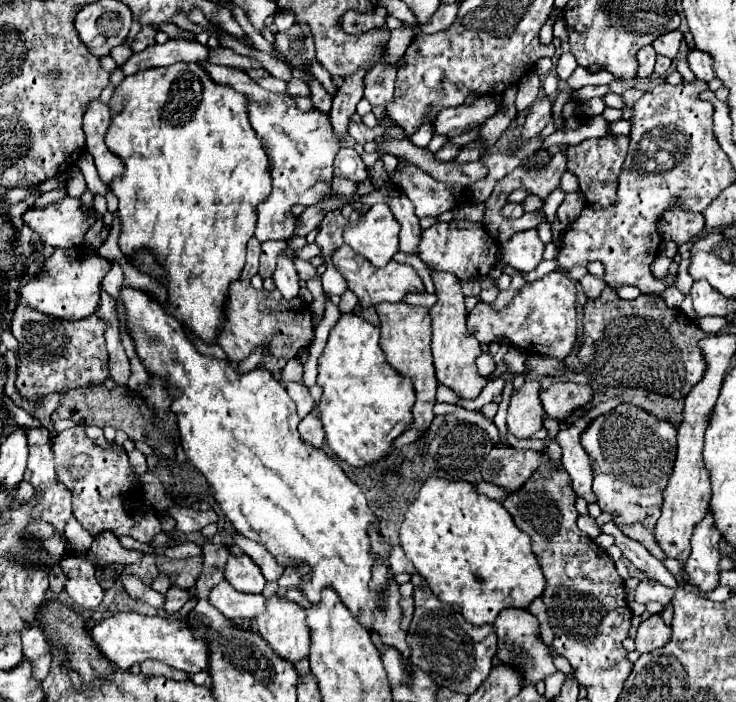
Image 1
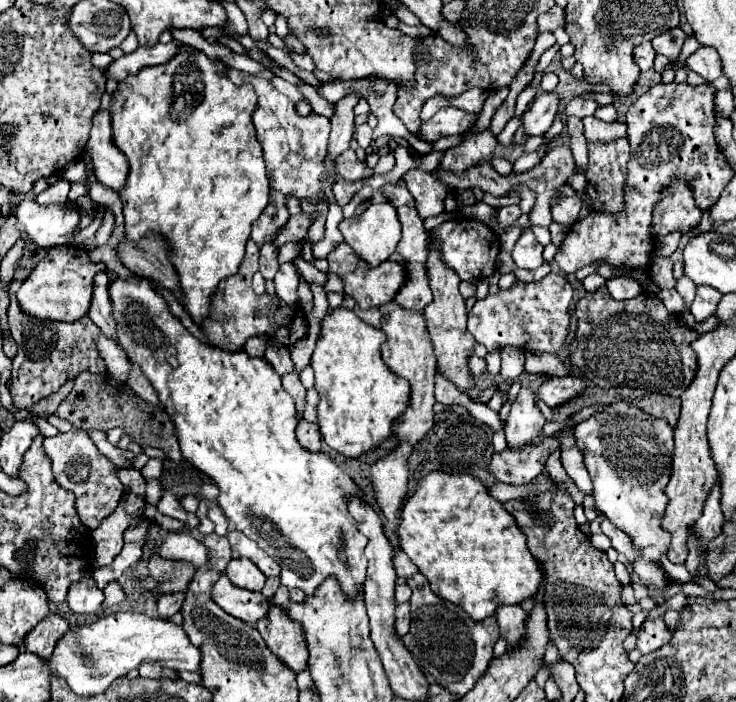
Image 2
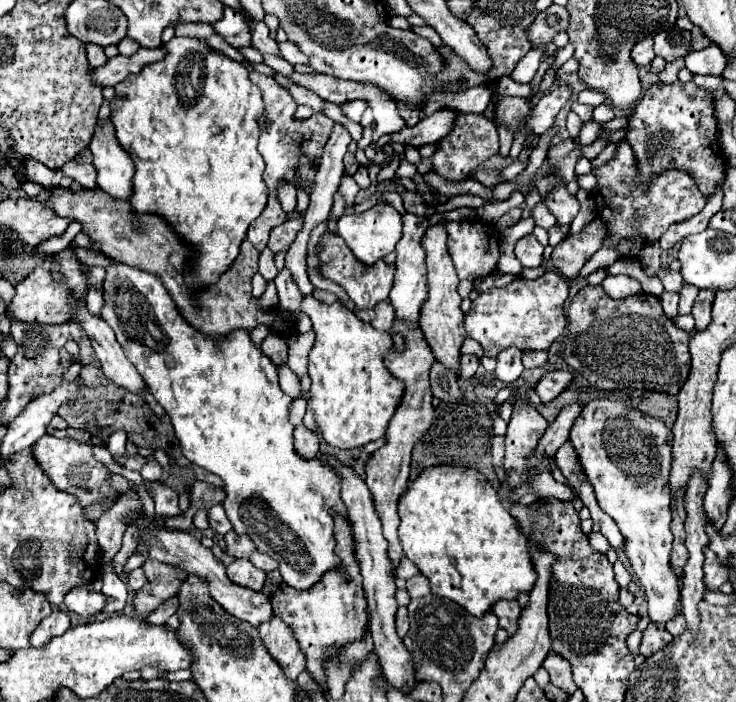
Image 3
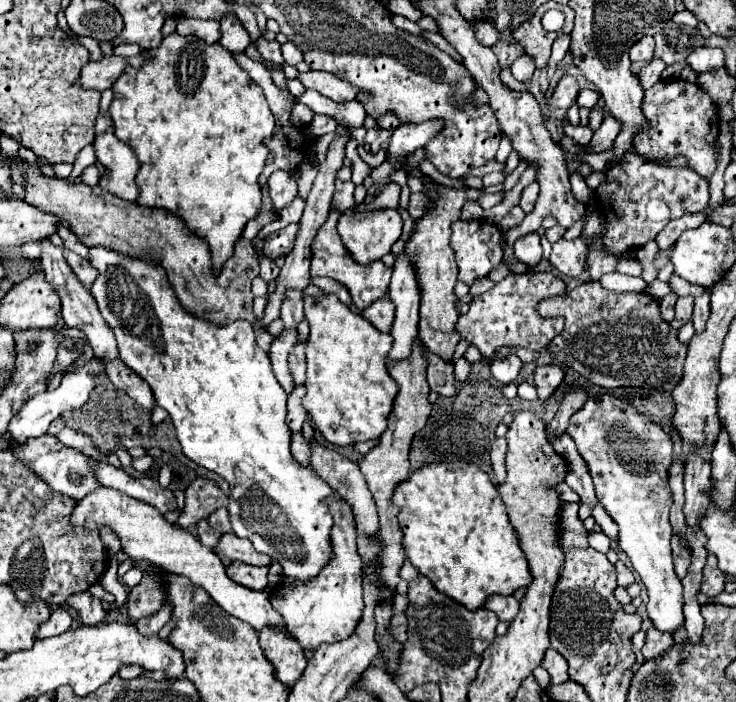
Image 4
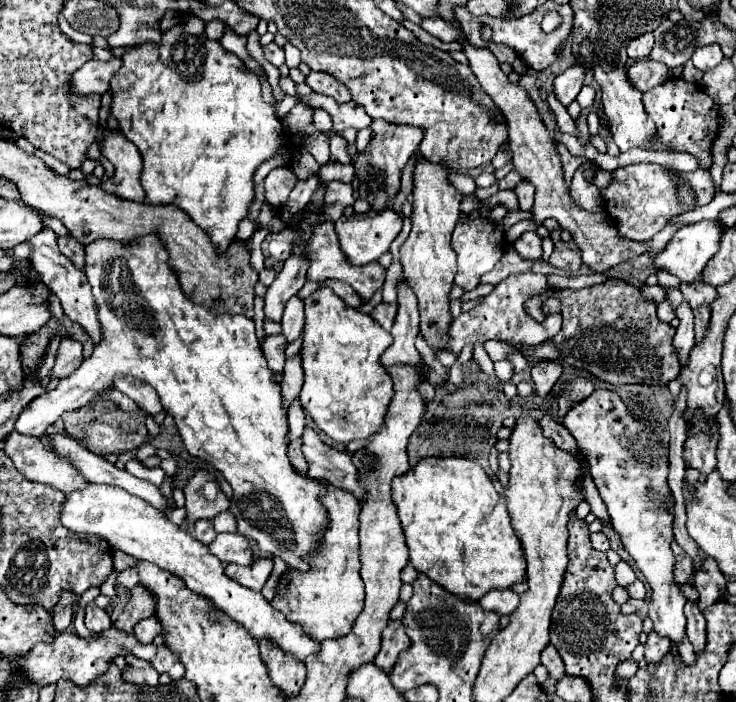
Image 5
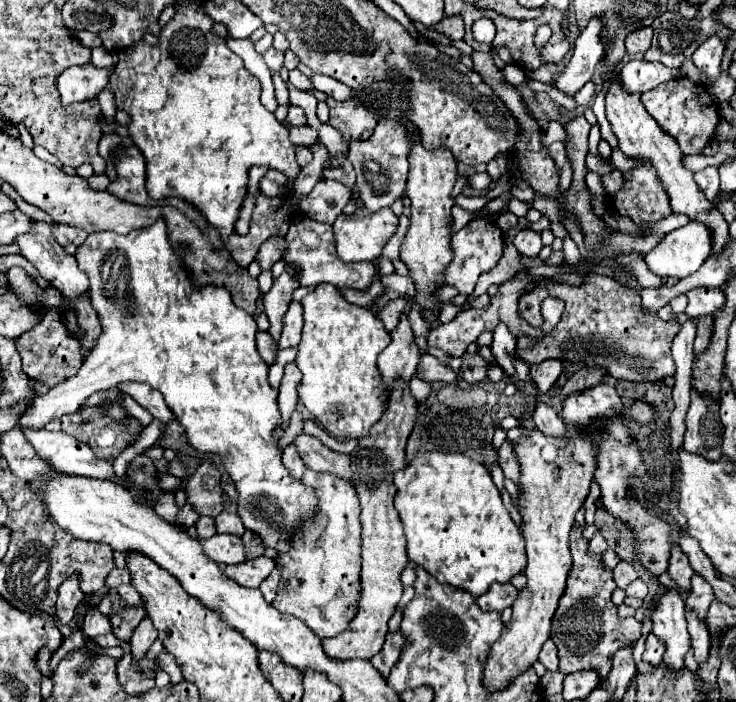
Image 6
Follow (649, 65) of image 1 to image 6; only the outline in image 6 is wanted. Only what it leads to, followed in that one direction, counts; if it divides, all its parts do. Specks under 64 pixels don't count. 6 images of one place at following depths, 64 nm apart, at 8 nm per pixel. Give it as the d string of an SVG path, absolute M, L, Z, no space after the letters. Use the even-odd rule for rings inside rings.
M648 26L648 28L640 28L640 30L634 30L626 36L626 50L630 54L642 54L650 48L650 40L652 40L652 34L654 30Z

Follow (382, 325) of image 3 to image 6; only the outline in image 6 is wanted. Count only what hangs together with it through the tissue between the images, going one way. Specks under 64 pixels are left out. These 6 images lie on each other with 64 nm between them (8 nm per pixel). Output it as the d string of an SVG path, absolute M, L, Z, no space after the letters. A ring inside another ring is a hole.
M400 296L396 300L390 300L386 304L386 308L382 312L378 312L378 318L384 322L384 326L386 326L388 332L392 332L396 328L396 324L400 322L400 316L402 316L404 308L406 308L406 298Z

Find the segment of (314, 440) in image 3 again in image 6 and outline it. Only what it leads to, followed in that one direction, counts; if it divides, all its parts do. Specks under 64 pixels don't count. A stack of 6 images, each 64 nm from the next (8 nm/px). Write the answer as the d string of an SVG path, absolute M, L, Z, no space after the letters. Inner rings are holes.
M288 446L286 450L284 450L284 454L282 454L282 464L286 466L286 470L294 476L294 478L302 478L302 474L304 474L304 462L300 460L300 456L298 456L298 452L296 452L296 448L294 446Z

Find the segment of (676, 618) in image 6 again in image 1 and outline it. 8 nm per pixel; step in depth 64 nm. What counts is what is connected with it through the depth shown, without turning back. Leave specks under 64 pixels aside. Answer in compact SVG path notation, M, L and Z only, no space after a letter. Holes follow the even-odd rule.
M622 404L592 420L580 434L580 440L592 462L592 488L602 512L614 514L612 522L618 526L640 522L648 532L654 532L654 524L662 512L660 496L668 484L676 456L676 428L638 406Z

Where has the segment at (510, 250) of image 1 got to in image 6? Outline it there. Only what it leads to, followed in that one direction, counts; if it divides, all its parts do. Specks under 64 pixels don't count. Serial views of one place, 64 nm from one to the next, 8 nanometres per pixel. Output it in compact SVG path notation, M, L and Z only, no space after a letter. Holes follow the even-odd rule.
M520 230L516 234L516 238L514 238L514 246L524 256L538 256L544 244L542 244L538 232L534 232L534 230Z

